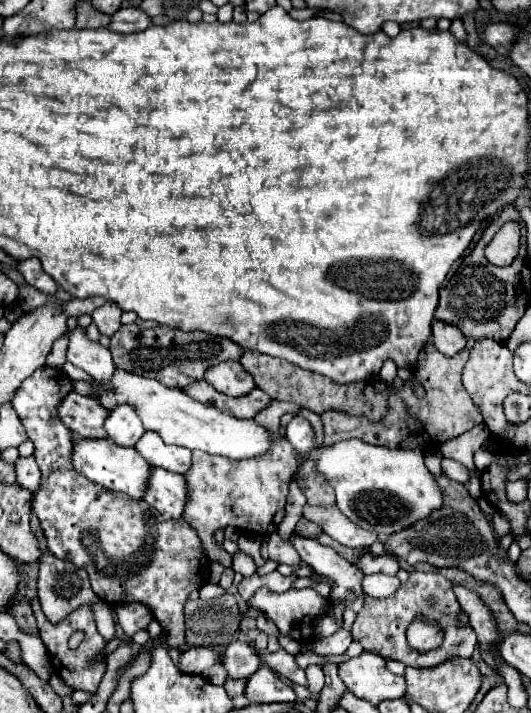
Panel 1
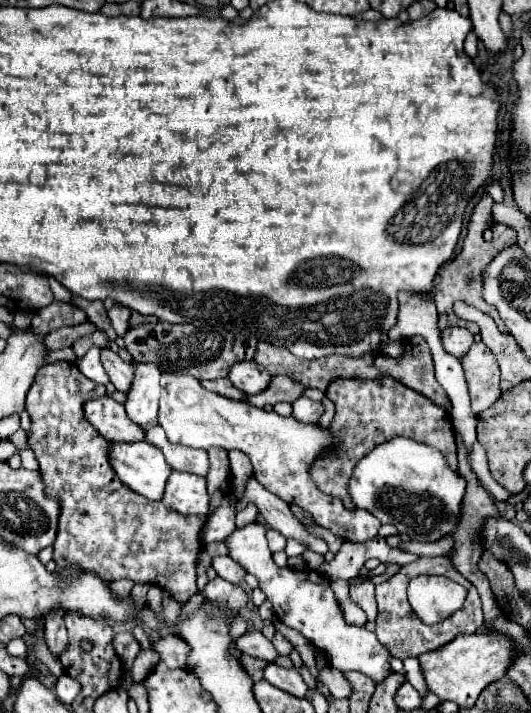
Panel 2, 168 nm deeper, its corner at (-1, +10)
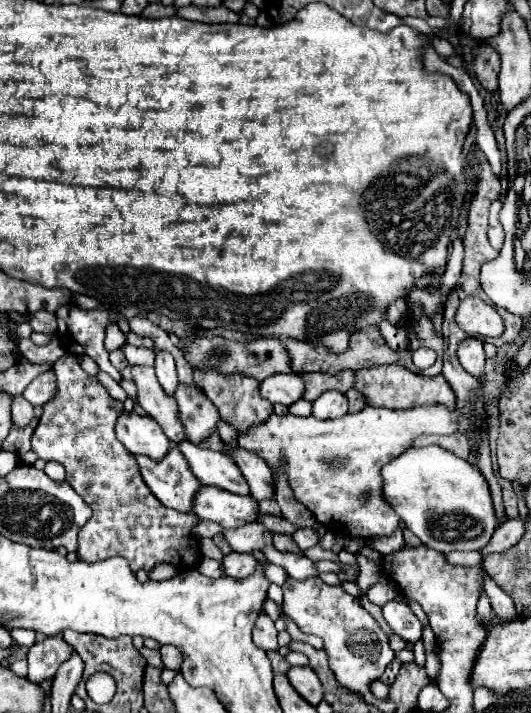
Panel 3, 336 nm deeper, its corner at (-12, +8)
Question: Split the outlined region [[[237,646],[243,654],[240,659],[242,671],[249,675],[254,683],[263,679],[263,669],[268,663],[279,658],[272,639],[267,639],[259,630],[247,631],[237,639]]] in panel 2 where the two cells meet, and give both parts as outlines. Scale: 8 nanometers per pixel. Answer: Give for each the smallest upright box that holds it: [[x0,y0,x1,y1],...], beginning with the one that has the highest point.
[[237,630,279,663],[239,654,268,683]]

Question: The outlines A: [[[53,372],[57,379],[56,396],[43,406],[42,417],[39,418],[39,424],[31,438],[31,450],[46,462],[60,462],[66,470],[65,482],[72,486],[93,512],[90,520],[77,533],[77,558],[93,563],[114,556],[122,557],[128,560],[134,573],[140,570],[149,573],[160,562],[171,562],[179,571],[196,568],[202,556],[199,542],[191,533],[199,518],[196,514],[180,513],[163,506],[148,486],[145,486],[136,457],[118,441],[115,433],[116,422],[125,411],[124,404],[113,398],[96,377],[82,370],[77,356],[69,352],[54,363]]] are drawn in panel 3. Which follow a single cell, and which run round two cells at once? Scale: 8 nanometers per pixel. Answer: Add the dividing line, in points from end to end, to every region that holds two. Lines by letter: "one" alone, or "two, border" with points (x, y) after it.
A: one

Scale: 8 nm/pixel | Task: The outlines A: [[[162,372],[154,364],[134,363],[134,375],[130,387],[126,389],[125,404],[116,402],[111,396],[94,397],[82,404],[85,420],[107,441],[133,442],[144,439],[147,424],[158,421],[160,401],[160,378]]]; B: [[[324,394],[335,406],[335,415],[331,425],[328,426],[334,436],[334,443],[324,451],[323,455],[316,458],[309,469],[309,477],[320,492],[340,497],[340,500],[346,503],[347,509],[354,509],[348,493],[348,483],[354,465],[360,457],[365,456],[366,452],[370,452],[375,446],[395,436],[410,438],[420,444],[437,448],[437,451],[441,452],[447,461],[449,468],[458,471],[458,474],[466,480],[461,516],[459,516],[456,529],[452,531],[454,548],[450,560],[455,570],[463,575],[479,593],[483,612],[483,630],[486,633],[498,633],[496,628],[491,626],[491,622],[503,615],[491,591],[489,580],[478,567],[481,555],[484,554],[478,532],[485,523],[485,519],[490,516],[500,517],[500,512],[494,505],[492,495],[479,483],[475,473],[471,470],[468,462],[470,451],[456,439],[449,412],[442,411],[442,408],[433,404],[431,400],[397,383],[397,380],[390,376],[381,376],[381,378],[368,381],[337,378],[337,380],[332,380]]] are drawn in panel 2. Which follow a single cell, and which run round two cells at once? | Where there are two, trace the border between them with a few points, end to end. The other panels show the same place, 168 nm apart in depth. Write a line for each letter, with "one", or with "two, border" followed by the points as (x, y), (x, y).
A: two, border (124, 404), (125, 414), (144, 429)
B: two, border (457, 440), (455, 444), (458, 470)

